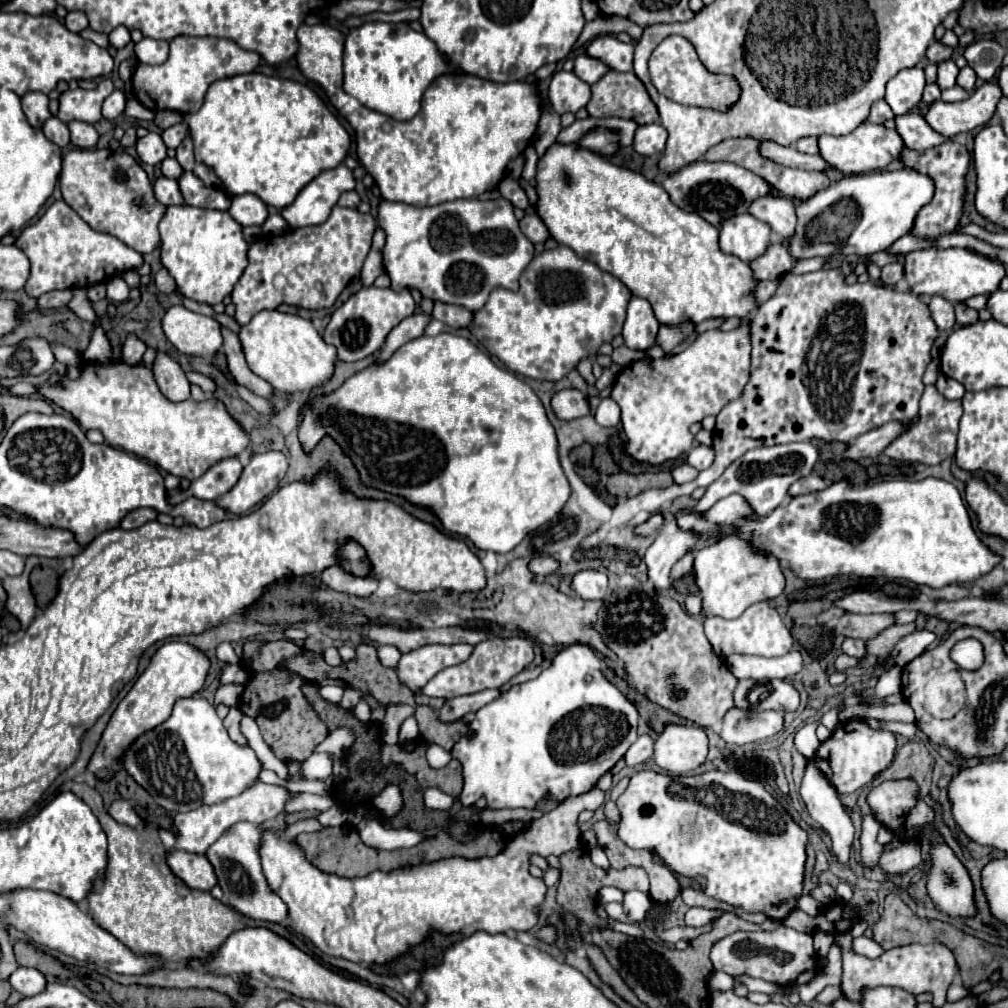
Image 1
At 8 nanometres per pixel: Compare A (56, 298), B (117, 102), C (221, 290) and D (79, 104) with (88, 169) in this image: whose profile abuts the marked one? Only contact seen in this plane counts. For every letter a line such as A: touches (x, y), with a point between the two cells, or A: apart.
A: apart
B: apart
C: touches (158, 227)
D: apart

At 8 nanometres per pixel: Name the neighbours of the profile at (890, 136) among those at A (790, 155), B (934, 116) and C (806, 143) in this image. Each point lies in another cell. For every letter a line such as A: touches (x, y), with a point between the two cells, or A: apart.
A: touches (826, 161)
B: apart
C: touches (818, 146)

